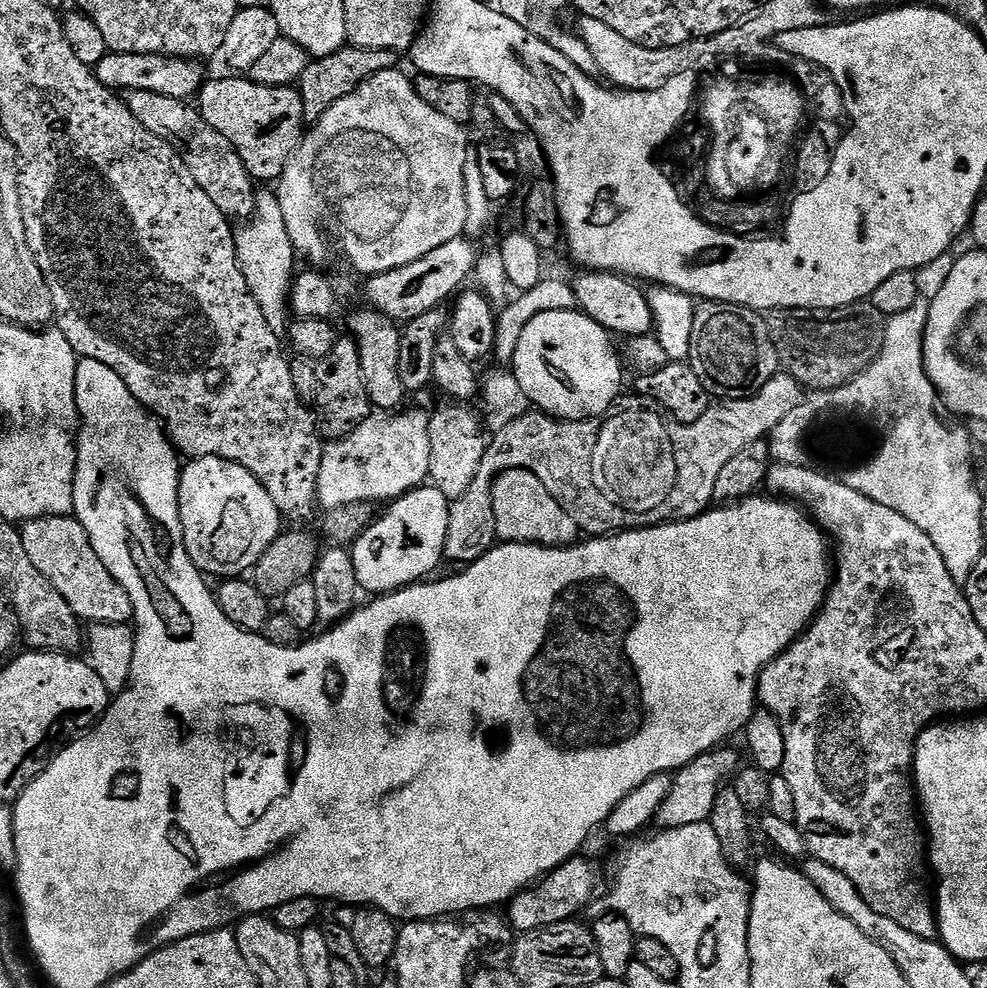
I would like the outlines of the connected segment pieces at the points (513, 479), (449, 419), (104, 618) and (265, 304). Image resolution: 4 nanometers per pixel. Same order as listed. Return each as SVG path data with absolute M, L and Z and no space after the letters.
M506 470L492 487L492 520L499 539L505 544L547 544L567 546L581 539L580 527L560 505L558 498L546 490L544 483L530 470Z
M444 402L435 413L429 415L430 422L430 470L431 483L444 493L449 501L457 500L470 490L478 466L482 466L482 454L488 449L486 428L481 417L471 412L471 407L460 402Z
M75 515L43 516L37 520L25 520L20 528L22 546L26 546L26 554L30 554L30 562L38 566L38 574L42 574L66 598L70 610L88 624L128 624L135 617L135 608L130 596L121 584L110 574L104 563L90 544L86 530L76 521Z
M275 191L259 193L255 217L243 226L237 227L235 234L236 257L248 288L252 291L252 297L256 299L258 306L262 306L266 322L270 322L270 326L277 334L283 333L284 323L286 328L290 320L290 297L294 273L297 271L298 253L290 242L286 218L282 218L282 206Z

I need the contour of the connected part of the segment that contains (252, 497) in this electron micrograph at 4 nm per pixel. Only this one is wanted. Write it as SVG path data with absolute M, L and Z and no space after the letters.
M217 456L192 458L183 465L180 473L180 521L184 531L186 550L197 568L209 577L240 578L247 570L255 569L258 558L276 541L282 531L282 514L274 506L274 498L266 494L262 482L250 470L232 460Z

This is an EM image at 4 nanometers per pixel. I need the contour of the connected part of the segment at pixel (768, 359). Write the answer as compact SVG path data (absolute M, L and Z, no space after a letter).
M704 302L697 307L688 360L709 394L730 400L756 395L781 371L767 319L757 309L744 308L740 304Z

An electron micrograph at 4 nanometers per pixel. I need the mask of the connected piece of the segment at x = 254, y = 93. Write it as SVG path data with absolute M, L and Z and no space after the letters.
M228 74L225 80L209 79L205 83L198 93L198 107L204 121L238 150L246 170L256 182L279 181L306 131L302 98L292 86L271 88Z

